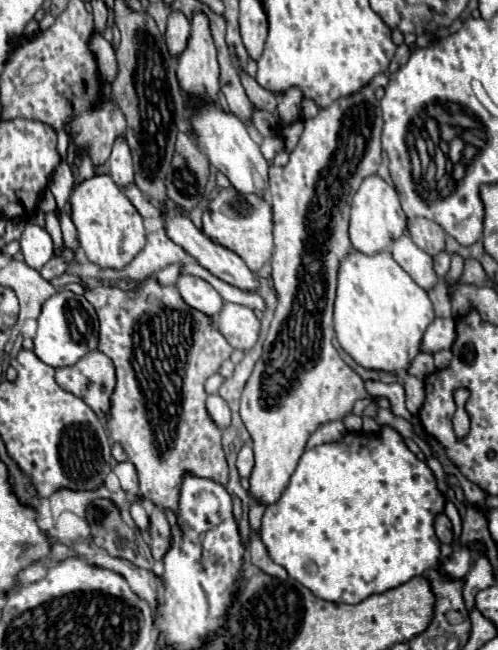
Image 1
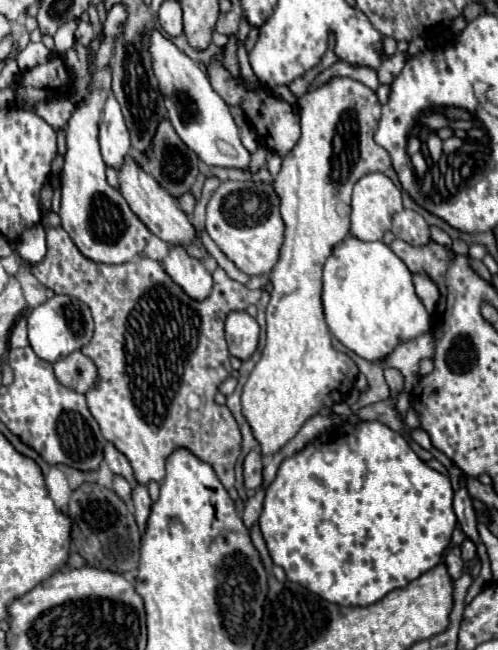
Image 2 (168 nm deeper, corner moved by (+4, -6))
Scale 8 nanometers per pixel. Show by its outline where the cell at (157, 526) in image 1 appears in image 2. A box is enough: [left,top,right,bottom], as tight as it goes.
[133,486,151,534]

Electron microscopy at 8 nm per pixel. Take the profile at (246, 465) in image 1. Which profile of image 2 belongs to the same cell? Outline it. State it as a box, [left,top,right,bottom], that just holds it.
[243,450,261,488]

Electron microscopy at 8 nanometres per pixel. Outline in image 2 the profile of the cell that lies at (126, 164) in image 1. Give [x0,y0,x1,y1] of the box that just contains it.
[99,94,129,170]

